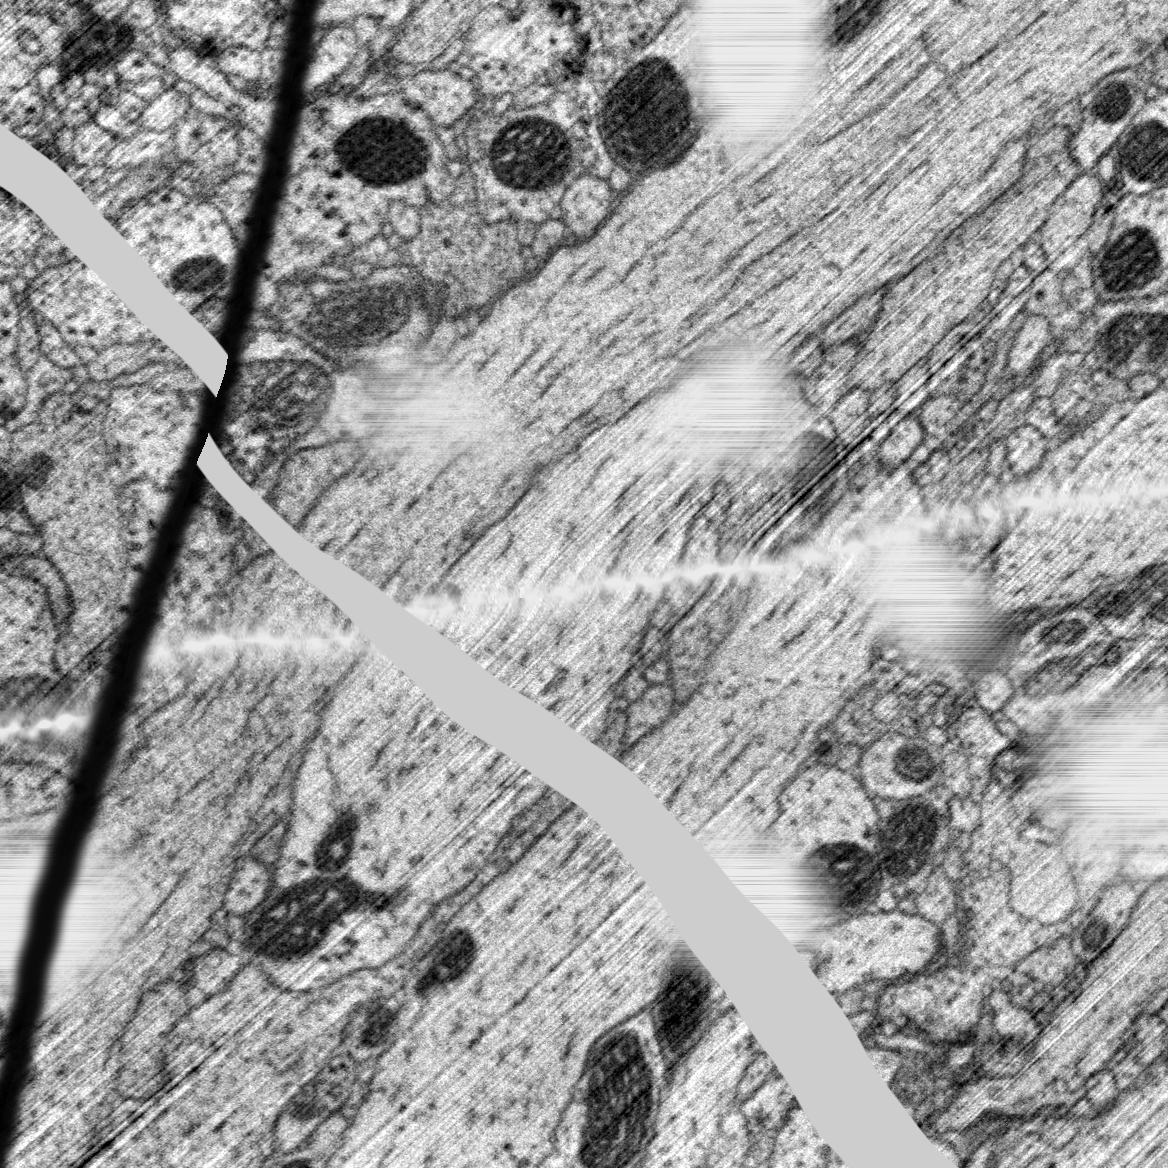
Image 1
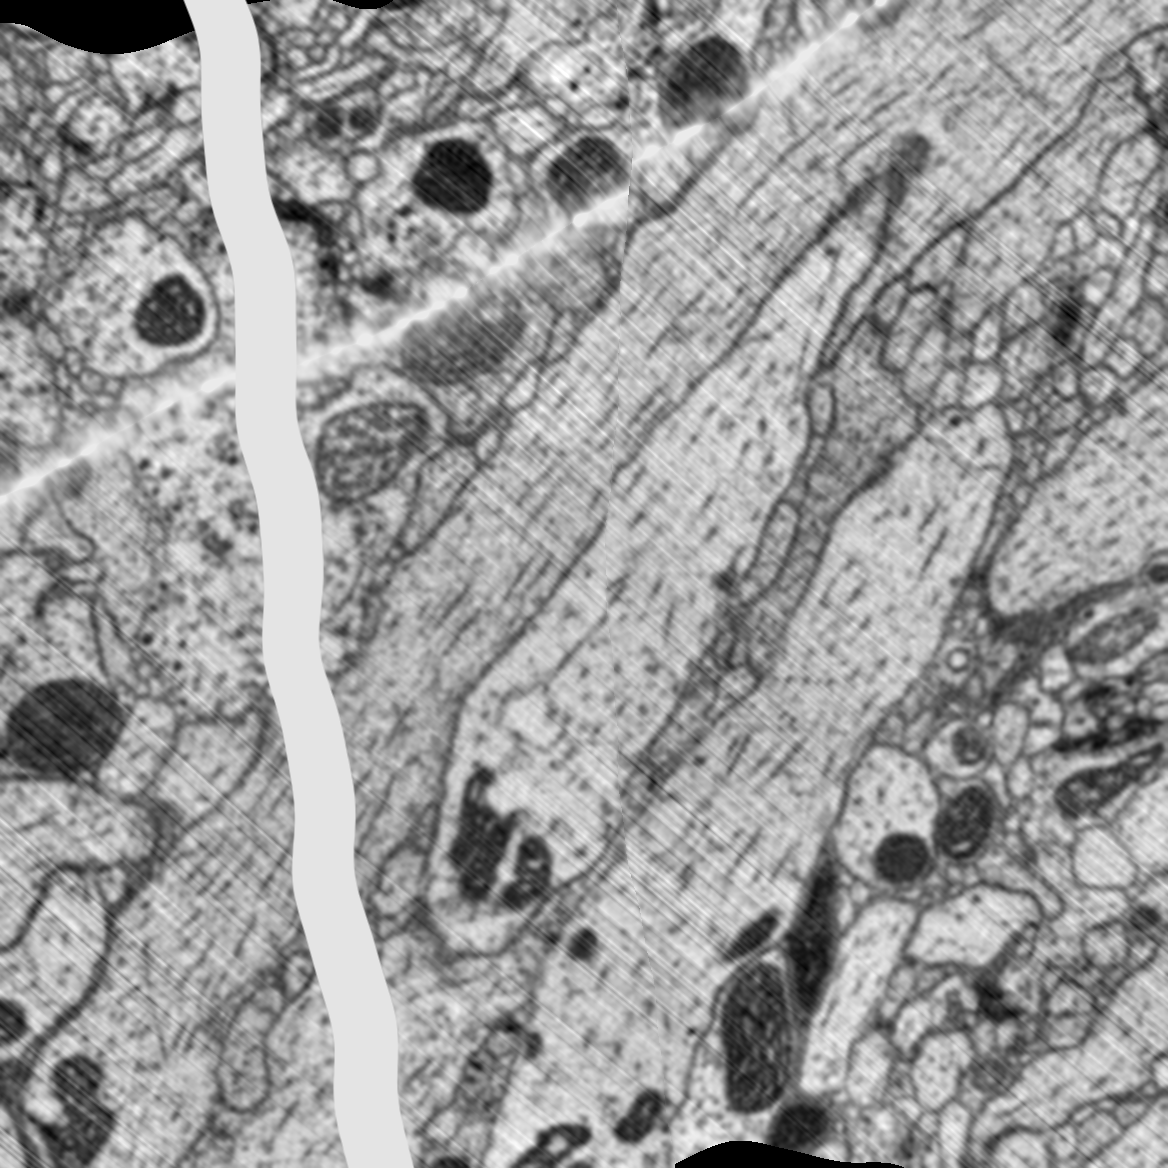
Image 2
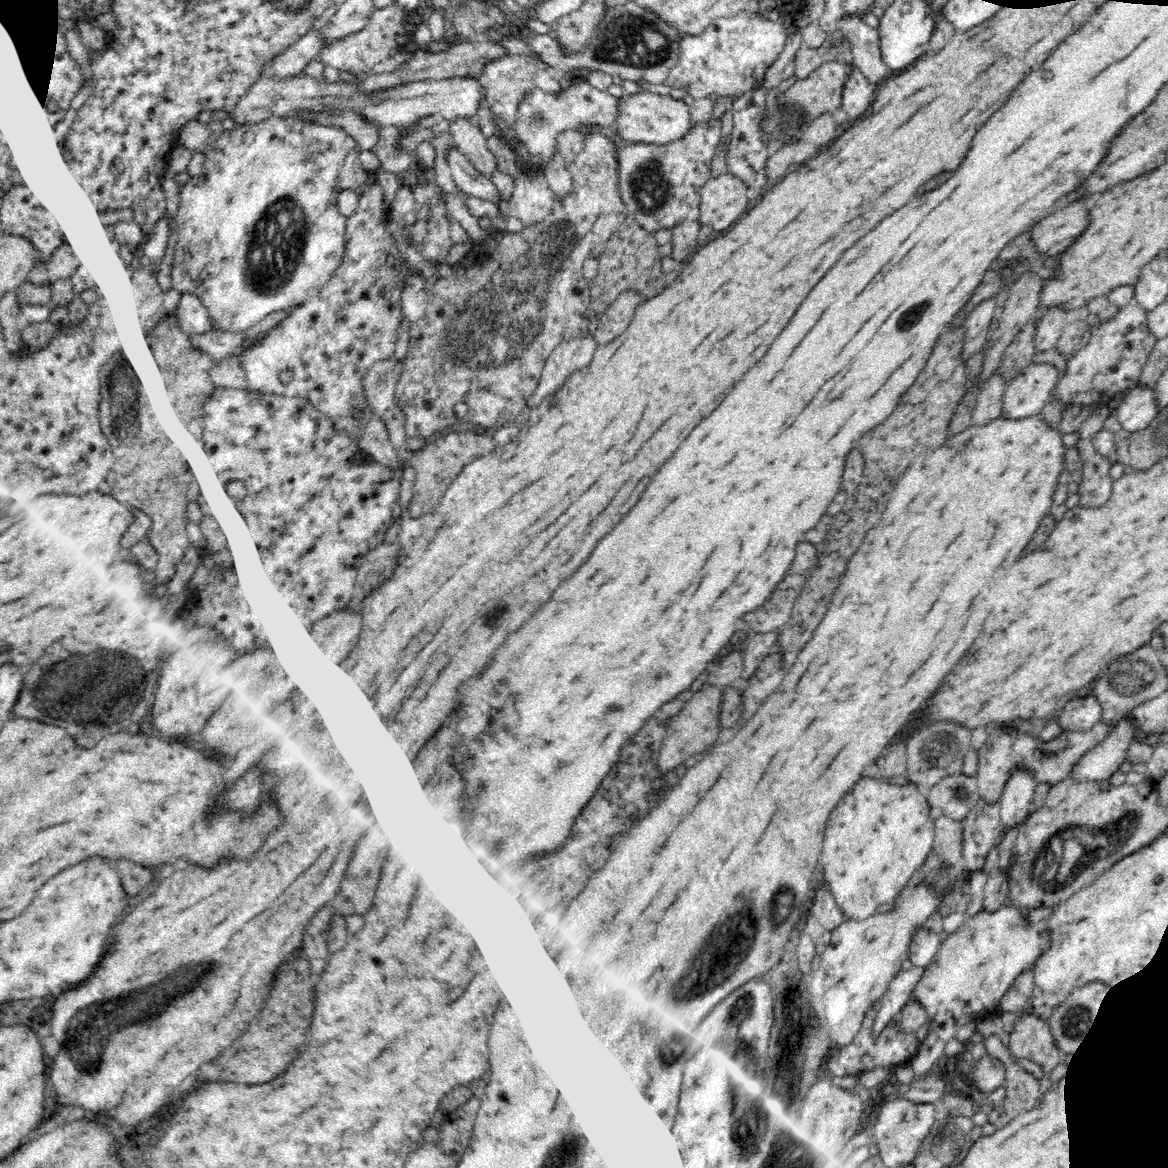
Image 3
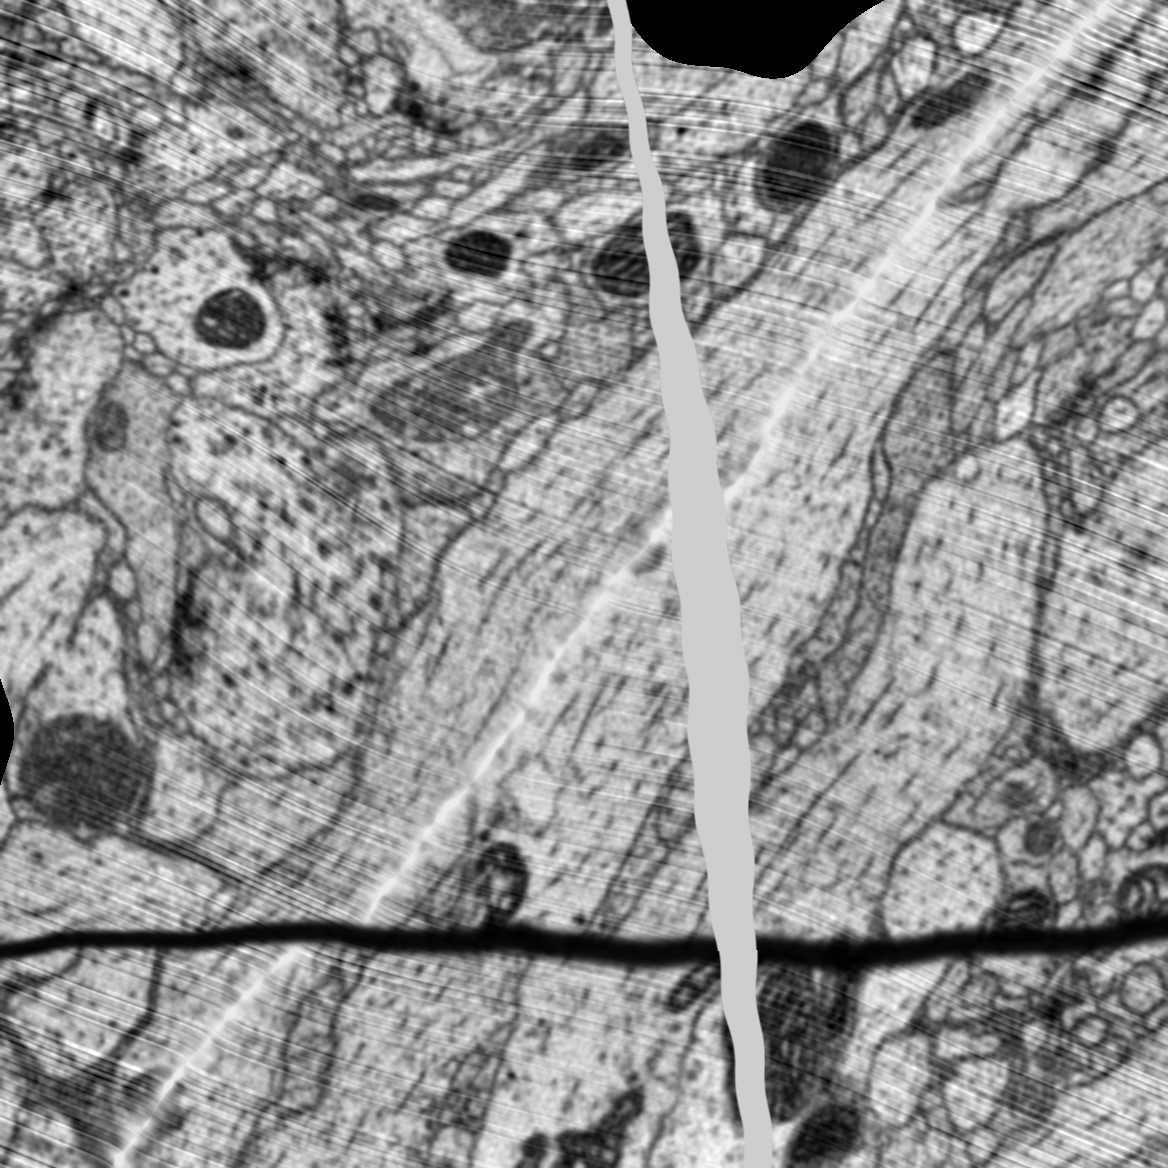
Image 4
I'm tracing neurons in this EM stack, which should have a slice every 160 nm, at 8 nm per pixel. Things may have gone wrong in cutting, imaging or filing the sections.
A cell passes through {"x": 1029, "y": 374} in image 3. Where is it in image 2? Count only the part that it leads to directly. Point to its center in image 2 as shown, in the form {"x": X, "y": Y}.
{"x": 983, "y": 381}

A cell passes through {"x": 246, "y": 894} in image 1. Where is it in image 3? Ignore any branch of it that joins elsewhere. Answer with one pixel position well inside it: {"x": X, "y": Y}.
{"x": 358, "y": 887}

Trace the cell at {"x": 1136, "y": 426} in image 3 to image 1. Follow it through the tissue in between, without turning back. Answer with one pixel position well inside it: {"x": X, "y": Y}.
{"x": 1023, "y": 449}

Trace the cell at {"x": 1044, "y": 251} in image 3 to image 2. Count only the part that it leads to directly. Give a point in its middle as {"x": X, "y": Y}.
{"x": 933, "y": 269}

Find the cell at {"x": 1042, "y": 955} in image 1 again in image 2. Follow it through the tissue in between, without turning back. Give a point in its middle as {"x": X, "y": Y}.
{"x": 1106, "y": 947}

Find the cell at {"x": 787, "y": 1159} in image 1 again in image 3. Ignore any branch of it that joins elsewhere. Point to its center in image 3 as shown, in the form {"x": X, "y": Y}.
{"x": 900, "y": 1130}

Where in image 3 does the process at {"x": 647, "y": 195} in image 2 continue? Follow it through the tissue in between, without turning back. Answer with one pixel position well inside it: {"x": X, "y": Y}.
{"x": 723, "y": 202}

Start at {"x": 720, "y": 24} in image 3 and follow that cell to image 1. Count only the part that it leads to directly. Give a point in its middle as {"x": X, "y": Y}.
{"x": 504, "y": 49}

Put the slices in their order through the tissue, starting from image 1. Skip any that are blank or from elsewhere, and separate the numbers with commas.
1, 2, 4, 3

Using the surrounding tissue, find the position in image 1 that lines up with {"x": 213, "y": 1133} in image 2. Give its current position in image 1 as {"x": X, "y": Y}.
{"x": 120, "y": 1114}

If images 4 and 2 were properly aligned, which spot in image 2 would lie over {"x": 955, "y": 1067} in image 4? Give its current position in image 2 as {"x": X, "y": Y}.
{"x": 928, "y": 1041}

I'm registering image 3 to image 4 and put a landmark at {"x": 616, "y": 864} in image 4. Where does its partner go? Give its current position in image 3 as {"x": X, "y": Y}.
{"x": 596, "y": 797}

